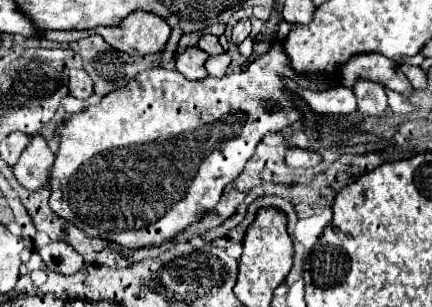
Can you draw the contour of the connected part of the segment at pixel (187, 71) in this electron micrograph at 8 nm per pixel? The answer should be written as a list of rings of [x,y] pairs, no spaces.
[[[193,46],[193,48],[185,48],[179,56],[177,56],[177,70],[187,78],[187,80],[203,80],[209,76],[205,62],[209,60],[207,52],[203,52],[201,48]]]

